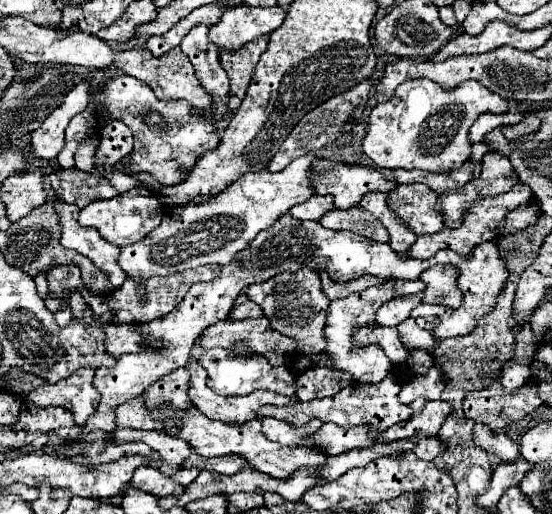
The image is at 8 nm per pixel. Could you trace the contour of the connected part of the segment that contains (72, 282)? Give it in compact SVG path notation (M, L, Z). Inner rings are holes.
M61 264L61 266L53 266L47 274L47 282L49 282L49 292L53 294L53 298L61 300L61 310L69 308L69 302L65 298L65 290L67 288L83 288L87 292L91 292L89 288L85 288L83 278L81 278L81 270L77 266L71 264Z

